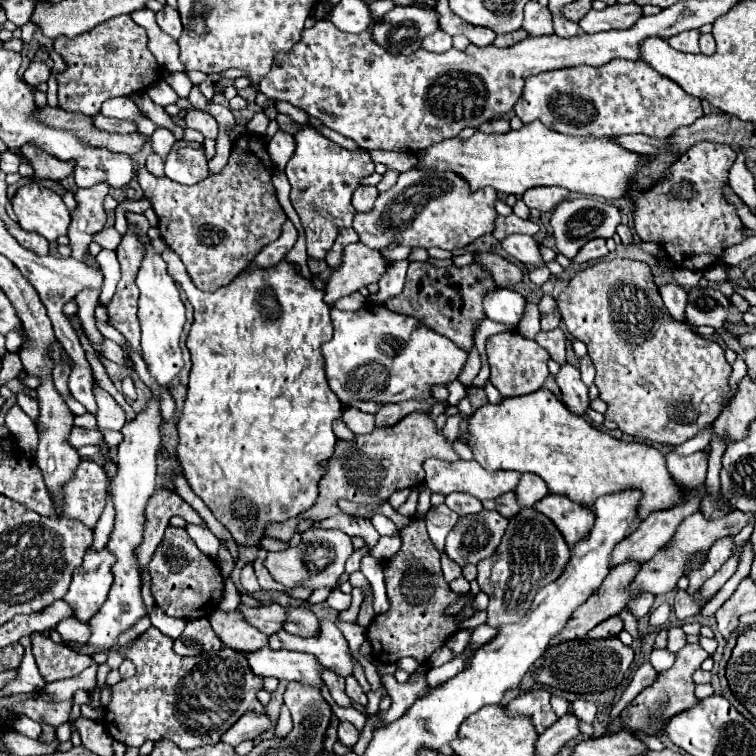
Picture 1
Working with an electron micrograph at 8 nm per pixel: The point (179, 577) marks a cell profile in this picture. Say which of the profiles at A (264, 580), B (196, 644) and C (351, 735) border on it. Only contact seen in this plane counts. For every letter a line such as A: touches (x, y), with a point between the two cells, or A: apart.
A: apart
B: touches (197, 617)
C: apart

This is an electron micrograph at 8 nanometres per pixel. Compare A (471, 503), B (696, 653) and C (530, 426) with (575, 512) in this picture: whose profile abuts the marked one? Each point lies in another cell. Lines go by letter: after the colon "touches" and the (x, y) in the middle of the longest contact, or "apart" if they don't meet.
A: apart
B: apart
C: touches (571, 499)

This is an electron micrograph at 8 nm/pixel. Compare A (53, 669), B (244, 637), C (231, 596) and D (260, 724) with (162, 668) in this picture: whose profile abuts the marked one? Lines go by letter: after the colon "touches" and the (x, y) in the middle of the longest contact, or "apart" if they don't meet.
A: apart
B: touches (234, 649)
C: apart
D: touches (239, 718)

